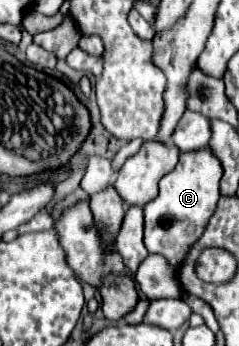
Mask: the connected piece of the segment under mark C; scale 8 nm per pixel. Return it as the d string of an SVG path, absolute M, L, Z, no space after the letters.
M209 147L181 153L177 167L167 173L159 181L159 195L145 205L145 247L149 253L163 255L173 269L173 279L183 295L183 287L179 281L179 269L193 243L203 235L209 219L215 213L219 201L219 179L221 179L221 163L209 155Z

